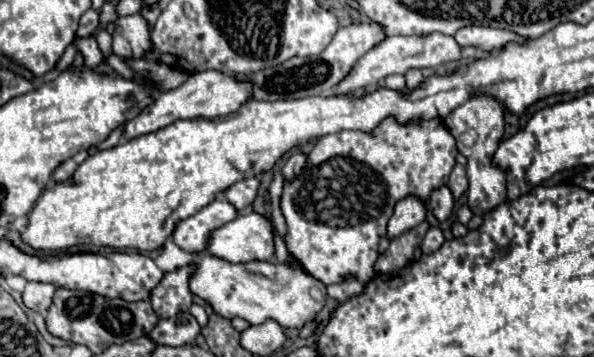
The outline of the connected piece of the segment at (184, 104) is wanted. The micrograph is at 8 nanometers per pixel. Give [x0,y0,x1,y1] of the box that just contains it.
[125,70,251,138]

